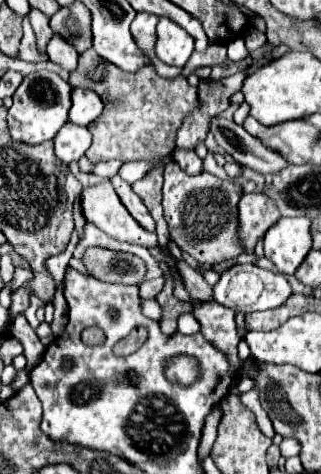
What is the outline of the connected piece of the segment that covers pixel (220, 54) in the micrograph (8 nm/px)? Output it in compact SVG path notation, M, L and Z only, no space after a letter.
M208 48L204 52L194 52L188 64L184 66L184 76L186 76L186 68L192 70L196 66L216 66L222 64L224 60L226 60L226 48Z

